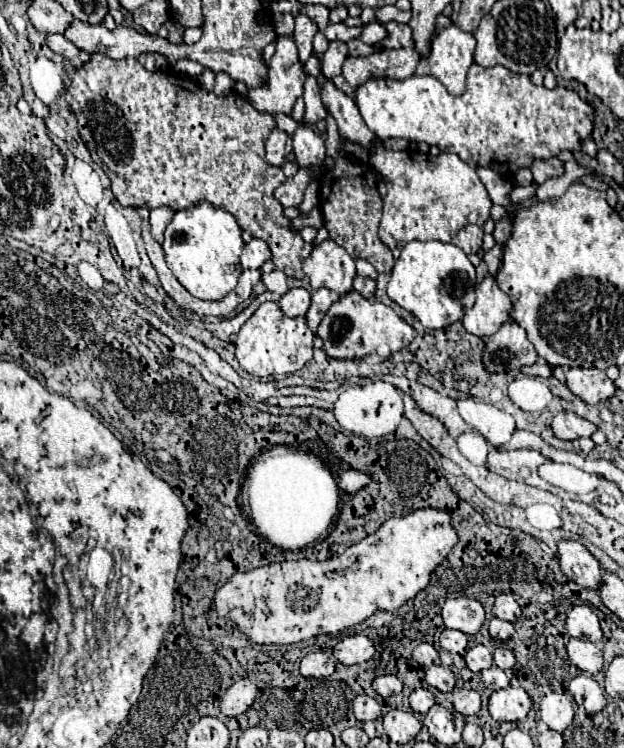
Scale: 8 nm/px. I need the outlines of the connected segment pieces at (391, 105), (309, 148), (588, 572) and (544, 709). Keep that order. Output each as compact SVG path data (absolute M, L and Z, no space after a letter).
M475 62L470 66L466 76L466 92L462 96L450 96L448 90L434 78L434 76L410 76L406 80L390 80L390 78L372 78L368 80L366 84L362 84L360 88L356 88L356 104L360 108L360 114L366 122L366 126L382 140L388 140L388 138L404 138L404 140L412 140L412 142L426 142L430 146L438 146L440 152L454 152L458 154L468 166L472 168L492 168L496 172L500 172L502 176L510 176L514 174L516 170L520 168L530 168L534 160L548 160L552 156L558 156L562 150L580 150L580 144L584 140L590 140L592 138L592 130L594 130L594 108L592 104L588 104L586 100L582 100L578 96L576 90L568 90L564 86L556 86L552 90L544 88L544 86L536 86L532 84L530 76L528 74L516 74L504 66L492 66L492 68L482 68Z
M300 124L294 134L294 154L298 166L320 166L326 158L324 140L310 126Z
M562 540L558 544L558 560L562 572L574 580L578 586L588 590L602 588L602 568L600 562L586 550L582 542Z
M558 692L546 694L540 704L540 720L550 730L564 732L574 720L574 710L572 710L570 698L566 694L558 694Z

